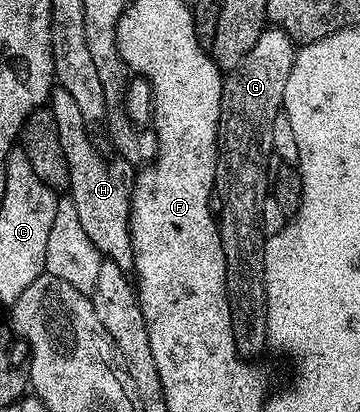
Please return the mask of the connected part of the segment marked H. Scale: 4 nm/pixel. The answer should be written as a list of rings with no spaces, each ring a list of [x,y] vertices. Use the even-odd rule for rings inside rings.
[[[55,86],[48,100],[50,112],[56,117],[56,125],[60,125],[60,145],[64,149],[64,157],[68,157],[68,173],[70,185],[68,197],[76,205],[76,213],[80,216],[80,225],[84,225],[84,233],[92,237],[96,249],[103,256],[120,265],[120,269],[129,272],[134,266],[134,249],[130,245],[130,192],[136,178],[136,167],[121,158],[105,159],[102,151],[90,140],[86,132],[88,121],[76,105],[72,93],[63,87]]]

